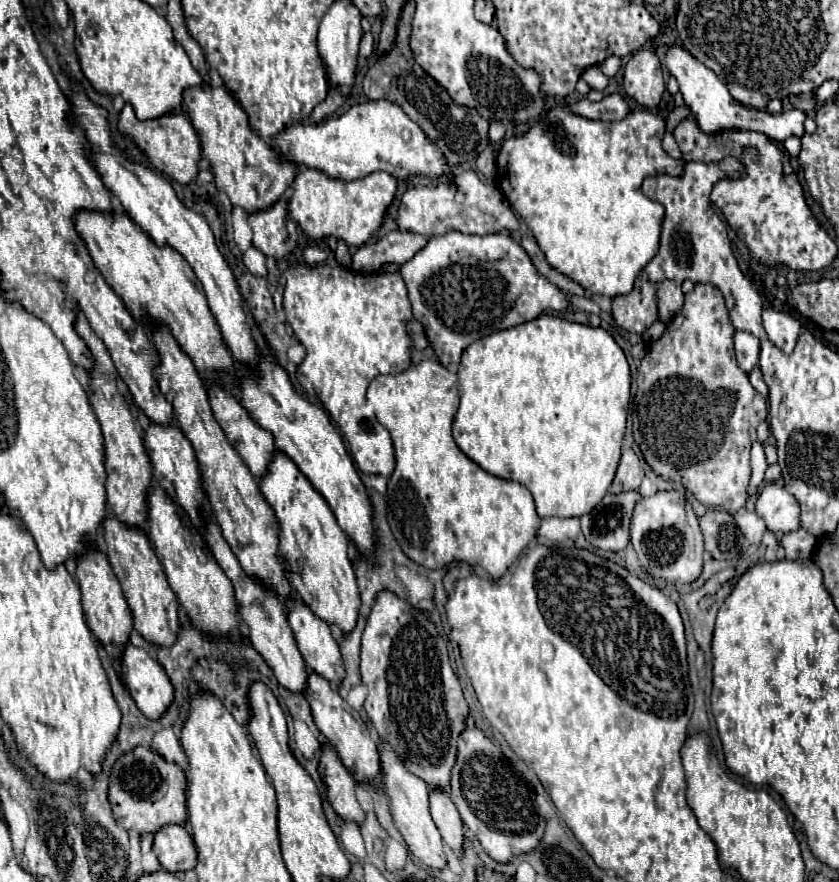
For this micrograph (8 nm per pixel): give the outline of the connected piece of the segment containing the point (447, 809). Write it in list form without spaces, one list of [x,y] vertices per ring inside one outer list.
[[[429,789],[429,805],[431,805],[431,817],[437,829],[441,831],[445,845],[453,851],[455,857],[461,857],[465,829],[449,793],[445,793],[443,789]]]

